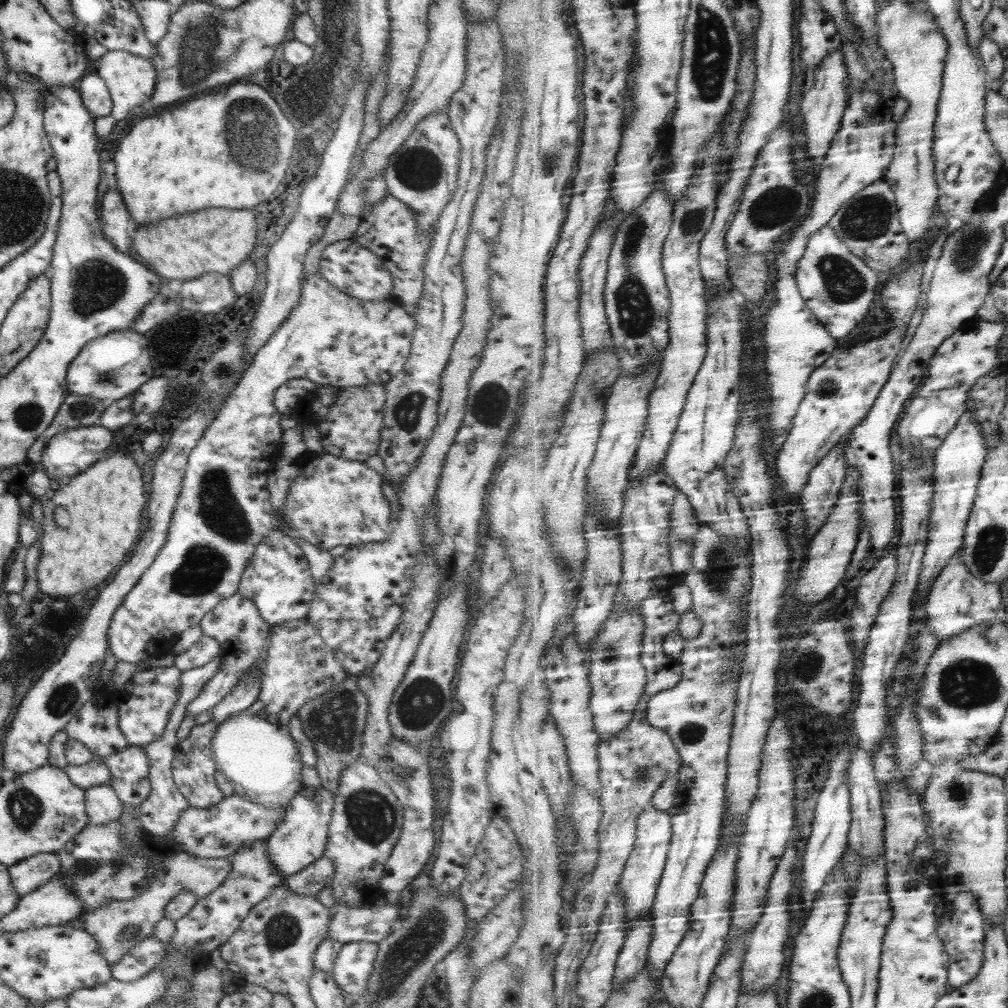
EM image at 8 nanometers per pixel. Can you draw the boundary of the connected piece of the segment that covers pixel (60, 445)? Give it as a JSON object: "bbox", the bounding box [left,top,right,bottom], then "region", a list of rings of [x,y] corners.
{"bbox":[39,425,112,480],"region":[[[98,425],[67,429],[60,436],[49,441],[39,463],[44,467],[48,478],[54,478],[54,480],[71,478],[106,457],[112,443],[112,436],[112,430]]]}

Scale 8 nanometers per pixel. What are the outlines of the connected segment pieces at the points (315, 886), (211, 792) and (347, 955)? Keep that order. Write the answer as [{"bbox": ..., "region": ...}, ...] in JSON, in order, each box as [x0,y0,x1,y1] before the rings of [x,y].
[{"bbox":[284,856,335,896],"region":[[[322,856],[297,874],[285,878],[284,884],[299,896],[317,896],[323,888],[331,887],[334,879],[335,867]]]},{"bbox":[172,720,223,808],"region":[[[212,720],[202,725],[194,725],[190,736],[177,742],[172,760],[172,776],[178,790],[186,797],[190,807],[208,808],[218,804],[223,798],[222,790],[216,785],[214,772],[216,759],[211,748],[217,725]]]},{"bbox":[333,941,379,998],"region":[[[367,941],[344,943],[338,952],[333,977],[338,986],[353,998],[362,996],[368,990],[368,978],[374,970],[374,960],[379,946]]]}]

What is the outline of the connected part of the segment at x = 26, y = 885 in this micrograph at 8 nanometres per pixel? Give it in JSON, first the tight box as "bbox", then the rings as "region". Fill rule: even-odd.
{"bbox":[9,853,61,896],"region":[[[38,853],[18,861],[9,868],[11,882],[18,896],[26,896],[43,886],[61,870],[56,853]]]}

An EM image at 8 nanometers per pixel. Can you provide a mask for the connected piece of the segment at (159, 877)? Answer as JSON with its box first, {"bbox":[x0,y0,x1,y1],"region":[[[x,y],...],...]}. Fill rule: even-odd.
{"bbox":[80,851,232,966],"region":[[[184,851],[177,852],[169,856],[168,859],[164,859],[161,866],[153,874],[147,874],[149,884],[142,887],[133,898],[129,900],[107,900],[103,906],[98,906],[95,910],[80,917],[84,922],[82,929],[88,932],[89,936],[92,936],[100,949],[100,954],[104,956],[104,960],[108,962],[109,966],[114,966],[124,958],[124,952],[136,948],[137,943],[154,935],[155,927],[158,921],[164,918],[166,906],[173,897],[176,897],[180,892],[192,892],[197,899],[205,898],[220,887],[220,884],[231,874],[231,870],[232,866],[228,857],[209,859],[196,857]]]}

